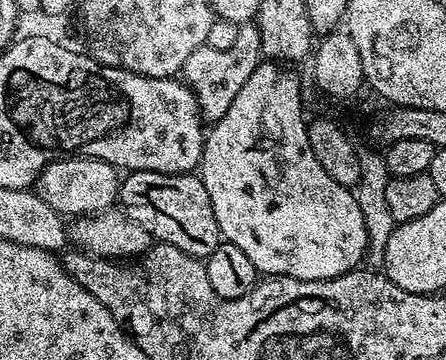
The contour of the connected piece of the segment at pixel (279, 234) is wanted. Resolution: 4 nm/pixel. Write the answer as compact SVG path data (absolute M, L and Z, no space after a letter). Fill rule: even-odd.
M268 59L255 67L227 113L206 132L199 176L207 187L222 238L239 247L258 274L322 281L352 273L366 260L367 229L356 192L327 175L315 159L308 142L307 116L301 110L301 81L285 69Z

